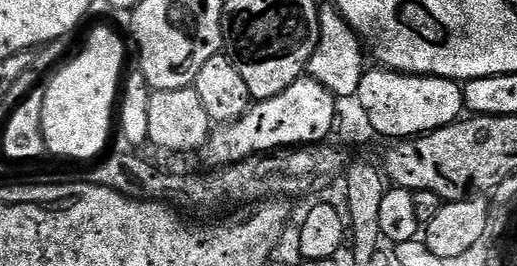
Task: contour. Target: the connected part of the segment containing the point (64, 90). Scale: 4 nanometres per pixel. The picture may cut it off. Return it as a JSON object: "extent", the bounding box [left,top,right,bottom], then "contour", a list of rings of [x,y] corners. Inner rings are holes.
{"extent":[42,27,126,159],"contour":[[[98,27],[87,37],[82,52],[67,67],[60,68],[51,83],[45,84],[42,132],[47,152],[51,156],[59,155],[62,159],[94,159],[105,149],[106,142],[110,139],[110,118],[115,118],[116,100],[119,98],[120,84],[124,79],[122,62],[125,59],[126,47],[122,44],[121,37],[110,27]]]}

